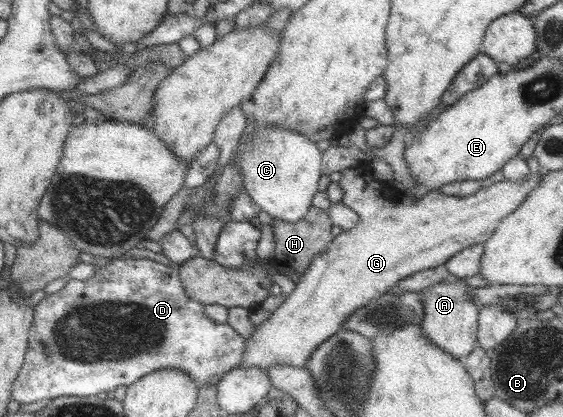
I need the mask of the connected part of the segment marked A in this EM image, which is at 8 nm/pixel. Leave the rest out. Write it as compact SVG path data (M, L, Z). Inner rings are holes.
M450 278L418 293L421 295L424 310L419 322L424 337L454 359L465 357L477 344L475 332L478 307L472 303L467 288L462 279Z

